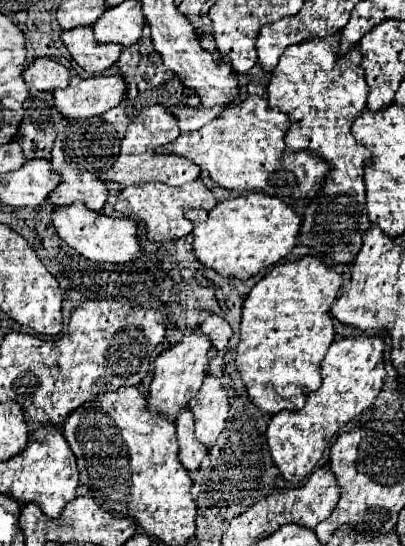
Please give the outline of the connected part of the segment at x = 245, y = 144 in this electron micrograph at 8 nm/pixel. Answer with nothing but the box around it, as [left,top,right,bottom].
[158,97,330,207]

